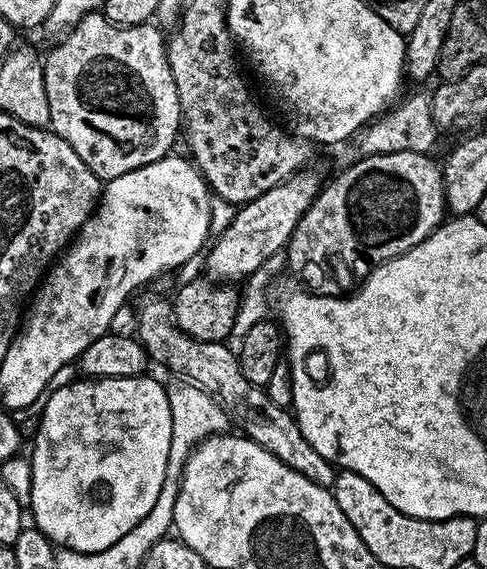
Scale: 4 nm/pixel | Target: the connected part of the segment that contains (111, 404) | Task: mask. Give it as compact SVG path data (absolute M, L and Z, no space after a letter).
M151 375L141 377L122 377L121 379L76 379L46 398L47 406L43 409L43 418L39 421L39 430L35 433L35 446L29 452L29 460L33 467L33 491L29 513L35 516L34 528L41 530L51 544L59 549L72 549L78 553L96 553L105 551L121 539L121 535L129 535L149 511L153 511L153 503L157 503L157 495L161 495L161 487L165 483L165 471L169 463L169 443L173 439L173 415L169 415L169 399L164 382L154 381Z

